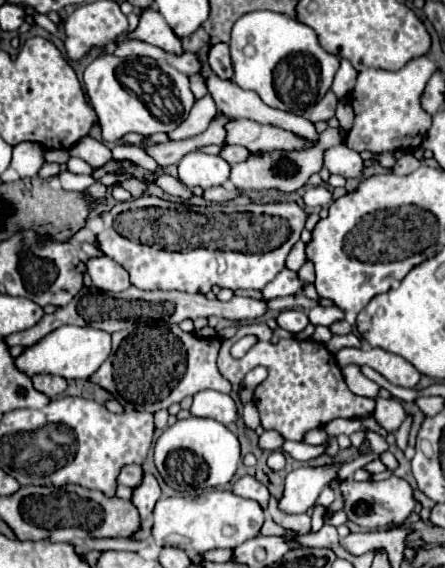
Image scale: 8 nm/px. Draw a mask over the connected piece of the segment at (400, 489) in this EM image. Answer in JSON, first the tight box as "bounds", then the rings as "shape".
{"bounds":[341,475,415,531],"shape":[[[391,475],[385,481],[379,483],[357,483],[357,481],[347,481],[341,485],[341,493],[345,497],[345,513],[349,521],[357,523],[359,527],[367,531],[375,529],[387,529],[387,527],[397,527],[405,523],[405,519],[413,513],[415,509],[415,497],[413,497],[413,487],[395,475]]]}

